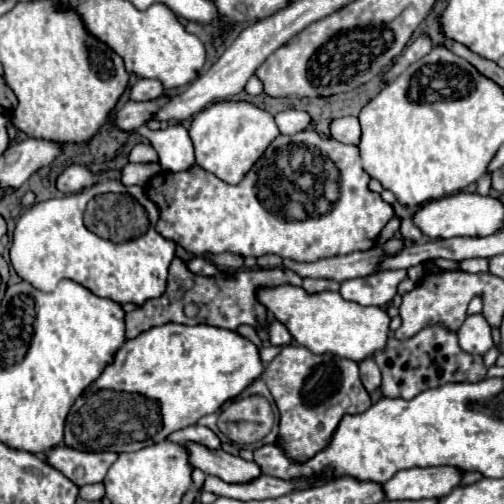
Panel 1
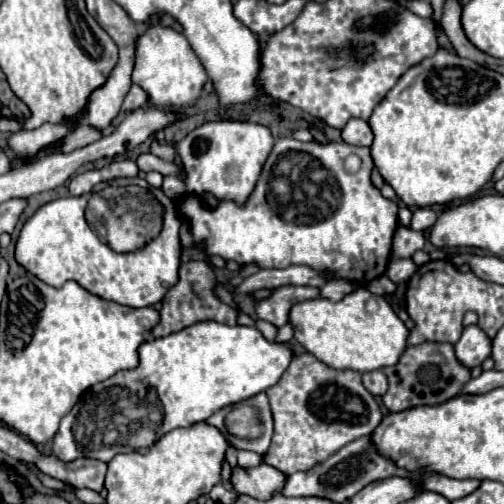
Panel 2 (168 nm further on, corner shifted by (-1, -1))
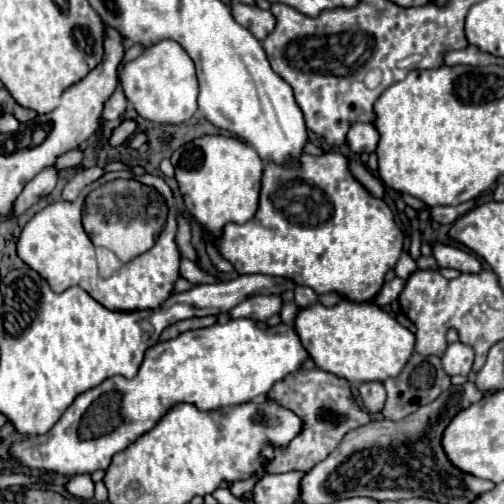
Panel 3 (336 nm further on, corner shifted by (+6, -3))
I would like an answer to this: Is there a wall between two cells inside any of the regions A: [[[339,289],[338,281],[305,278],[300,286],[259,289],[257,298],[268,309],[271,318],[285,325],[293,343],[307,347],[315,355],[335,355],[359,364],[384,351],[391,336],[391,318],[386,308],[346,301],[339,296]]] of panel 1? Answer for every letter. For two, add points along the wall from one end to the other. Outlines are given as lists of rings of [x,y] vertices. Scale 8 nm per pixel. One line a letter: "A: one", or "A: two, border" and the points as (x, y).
A: two, border (299, 286), (309, 293), (322, 290), (337, 292)

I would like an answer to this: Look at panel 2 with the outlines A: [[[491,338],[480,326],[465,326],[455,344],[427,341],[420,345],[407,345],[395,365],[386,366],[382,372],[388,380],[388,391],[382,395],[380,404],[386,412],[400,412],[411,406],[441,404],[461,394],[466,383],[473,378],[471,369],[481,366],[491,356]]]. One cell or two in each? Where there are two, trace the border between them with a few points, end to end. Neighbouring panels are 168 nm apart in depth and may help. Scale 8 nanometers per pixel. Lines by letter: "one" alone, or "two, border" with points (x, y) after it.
A: two, border (453, 344), (455, 355), (466, 366), (471, 368)

